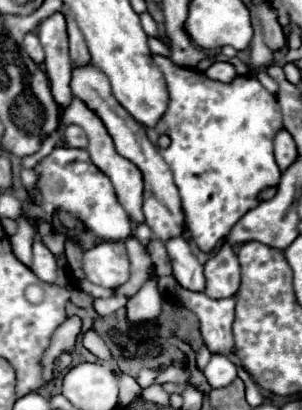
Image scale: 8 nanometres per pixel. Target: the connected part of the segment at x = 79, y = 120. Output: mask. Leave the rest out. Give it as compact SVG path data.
M74 97L72 103L66 107L66 111L64 111L64 115L62 115L62 123L64 123L64 125L76 123L76 125L80 125L80 127L86 131L86 135L88 135L88 153L90 153L90 159L94 161L94 165L96 165L102 173L106 173L106 175L110 177L110 181L112 181L112 185L114 185L114 189L116 189L118 201L120 201L122 207L126 209L128 217L130 217L134 223L144 223L144 213L142 213L142 201L144 201L144 199L142 199L142 189L144 189L142 171L140 171L132 161L128 161L126 157L122 157L122 155L116 151L114 141L112 141L106 125L102 123L102 119L100 119L92 109L88 109L88 105L86 105L82 99Z

